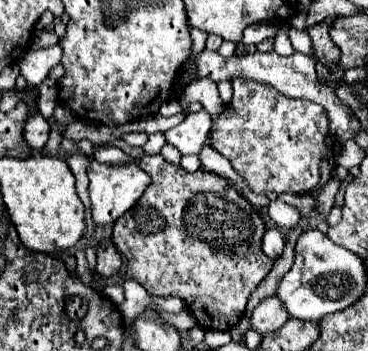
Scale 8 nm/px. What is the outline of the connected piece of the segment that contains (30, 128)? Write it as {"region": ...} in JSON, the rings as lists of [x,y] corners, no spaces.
{"region":[[[35,113],[25,123],[25,139],[33,151],[41,151],[49,139],[49,123],[41,113]]]}

